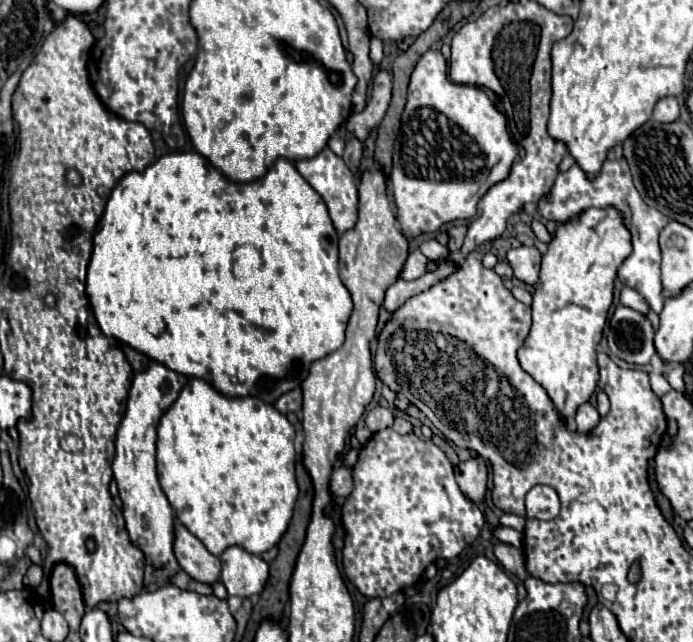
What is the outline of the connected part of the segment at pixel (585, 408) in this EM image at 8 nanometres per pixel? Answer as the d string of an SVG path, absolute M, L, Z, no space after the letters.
M589 402L583 404L579 410L577 410L577 416L575 416L575 422L577 422L577 432L581 434L587 434L593 426L597 426L599 422L599 412L595 410L595 406L591 406Z

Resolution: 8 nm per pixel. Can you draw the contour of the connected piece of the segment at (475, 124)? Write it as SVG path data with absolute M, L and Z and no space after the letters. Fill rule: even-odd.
M429 50L419 60L411 74L407 106L403 110L401 132L395 142L391 186L397 206L397 220L403 234L413 240L413 234L437 232L445 222L469 220L477 214L477 202L485 192L505 180L511 172L511 164L519 150L507 132L507 118L493 106L487 94L477 86L455 84L447 76L447 64L439 50Z

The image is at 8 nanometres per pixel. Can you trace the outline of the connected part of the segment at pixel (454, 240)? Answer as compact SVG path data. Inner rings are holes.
M453 226L453 228L447 230L447 234L449 234L449 244L447 244L447 248L449 248L449 250L457 250L457 248L463 244L463 238L465 238L465 234L467 234L467 226Z

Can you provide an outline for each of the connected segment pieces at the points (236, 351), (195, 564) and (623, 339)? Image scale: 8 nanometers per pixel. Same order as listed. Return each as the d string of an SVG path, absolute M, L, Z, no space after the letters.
M175 152L175 154L165 154L163 158L159 158L155 164L147 166L145 172L129 172L125 174L125 178L121 178L121 182L115 186L115 190L111 192L107 204L105 204L105 212L95 228L95 236L93 236L93 256L91 256L91 262L89 262L89 268L87 268L87 280L85 280L85 296L89 298L89 304L93 308L93 314L97 318L97 324L101 328L101 332L107 336L107 338L115 338L115 340L121 340L125 342L127 346L131 346L133 350L145 354L147 358L155 360L155 362L161 362L163 366L167 366L169 370L177 372L177 374L185 374L185 376L193 376L193 378L209 378L209 382L213 382L213 386L217 386L217 390L221 390L221 394L229 394L229 398L245 398L245 396L253 396L253 398L261 398L263 402L269 402L269 404L275 404L277 398L281 398L281 394L287 394L289 390L295 390L301 386L301 382L307 378L309 374L309 366L311 362L327 356L329 352L335 352L341 344L343 344L343 338L345 338L345 326L347 326L347 320L349 320L349 314L351 314L351 296L347 292L347 288L341 284L341 278L339 278L339 264L337 264L337 230L333 228L331 224L331 218L327 214L327 206L325 202L321 200L321 196L305 182L305 178L295 170L293 162L285 160L285 158L279 158L275 164L265 174L263 180L255 180L255 182L229 182L223 174L219 174L203 156L199 156L197 152Z
M177 524L175 528L175 556L179 566L197 582L213 586L219 582L221 560L213 556L199 538L195 538L185 526Z
M617 306L609 324L611 324L609 332L611 352L629 364L639 366L649 364L651 356L655 354L653 326L655 328L659 326L659 316L653 310L649 310L649 314L645 316L633 308Z

